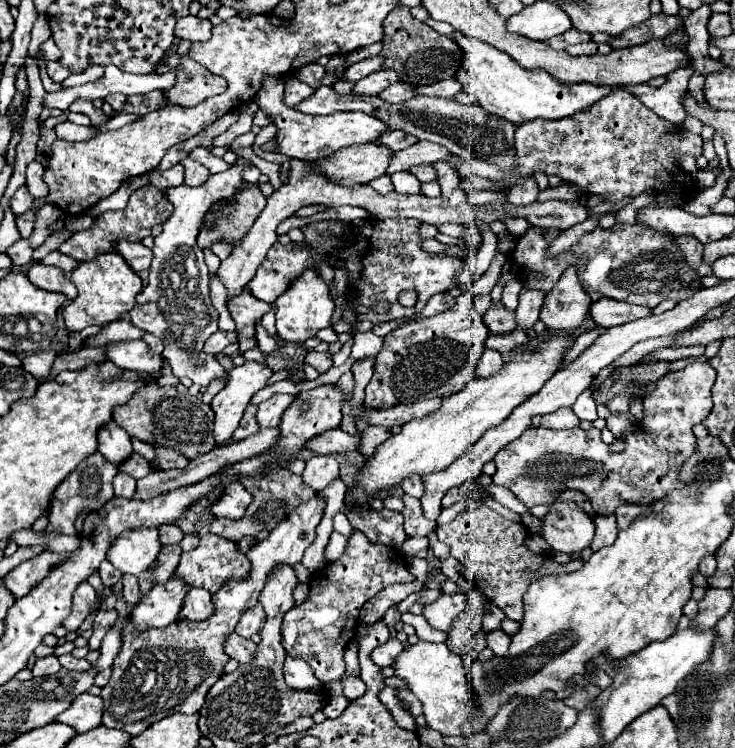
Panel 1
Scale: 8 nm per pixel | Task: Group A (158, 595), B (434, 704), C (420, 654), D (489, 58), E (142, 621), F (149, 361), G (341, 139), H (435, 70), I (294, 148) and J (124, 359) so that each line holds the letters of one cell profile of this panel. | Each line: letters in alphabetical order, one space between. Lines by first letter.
A E
B C
D
F J
G I
H

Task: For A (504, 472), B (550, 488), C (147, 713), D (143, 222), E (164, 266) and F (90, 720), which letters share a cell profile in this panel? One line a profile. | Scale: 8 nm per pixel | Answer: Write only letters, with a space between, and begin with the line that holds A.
A B
C
D
E
F

